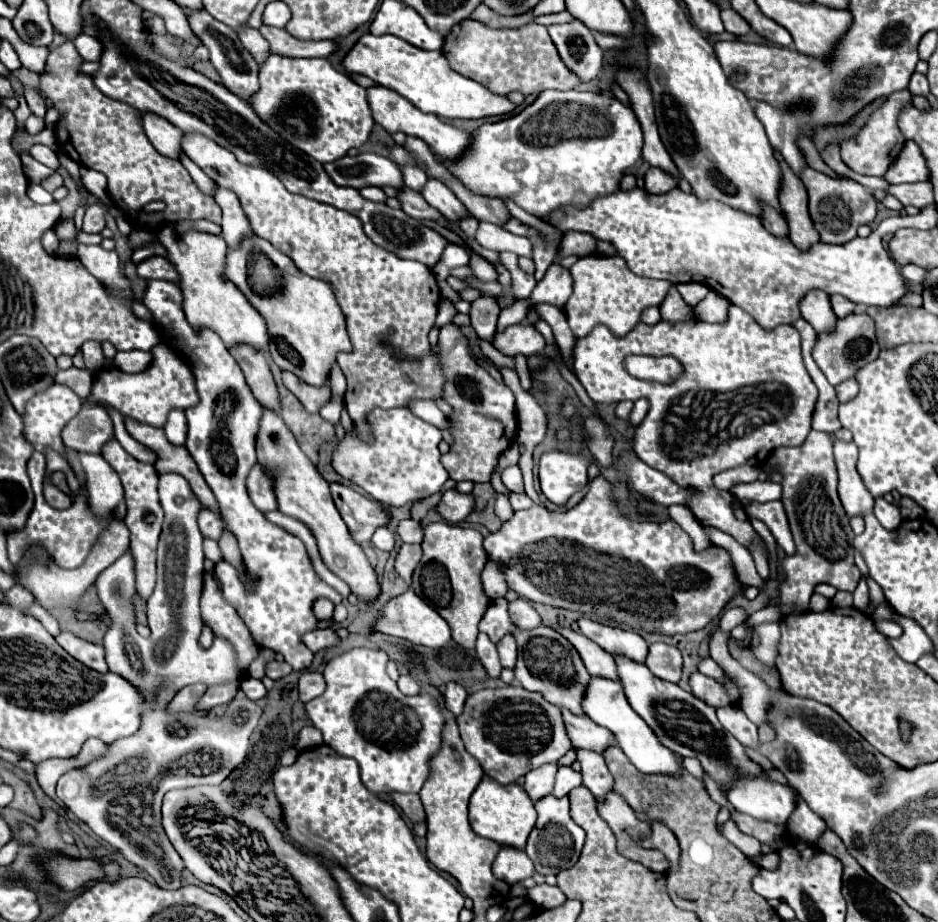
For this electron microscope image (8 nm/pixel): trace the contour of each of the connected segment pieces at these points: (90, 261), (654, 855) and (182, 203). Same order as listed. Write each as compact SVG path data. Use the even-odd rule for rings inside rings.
M78 244L78 258L86 266L86 270L90 270L90 274L94 274L100 282L104 282L106 286L116 290L118 296L126 296L126 298L132 296L130 282L118 270L118 254L116 252L102 250L100 246Z
M610 792L604 800L604 804L598 802L598 814L612 828L612 832L618 840L618 852L620 854L626 854L626 858L632 858L636 862L642 862L644 866L648 866L656 872L668 870L666 858L660 850L640 846L640 838L652 834L650 824L636 818L636 814L628 806L628 802L622 800L616 792Z
M66 40L62 46L50 52L46 70L40 74L42 96L50 98L54 108L60 112L60 118L56 122L56 142L62 152L86 168L102 172L108 178L108 196L112 204L136 228L156 230L156 224L198 218L220 224L222 210L218 210L214 198L198 190L180 162L172 162L154 150L146 138L146 132L142 130L142 112L124 102L104 96L94 86L94 78L80 72L82 64L84 60L74 44ZM150 202L162 202L164 210L146 212L144 206Z

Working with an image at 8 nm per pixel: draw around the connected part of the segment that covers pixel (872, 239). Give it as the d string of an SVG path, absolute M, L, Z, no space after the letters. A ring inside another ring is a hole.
M634 188L630 192L618 190L616 194L596 198L586 210L562 208L556 210L550 220L558 230L578 230L590 232L596 240L612 242L628 262L628 268L636 276L644 278L662 278L672 284L682 282L700 282L720 296L728 298L744 312L748 312L764 330L774 330L780 324L794 324L800 314L800 300L810 290L826 290L826 294L842 294L848 300L864 306L894 306L906 290L900 268L890 258L880 242L880 234L872 232L868 238L854 238L852 242L834 246L834 244L814 244L808 252L798 250L790 240L772 236L758 216L734 210L718 200L700 202L694 194L684 194L680 188L674 188L666 194L648 194L646 190Z

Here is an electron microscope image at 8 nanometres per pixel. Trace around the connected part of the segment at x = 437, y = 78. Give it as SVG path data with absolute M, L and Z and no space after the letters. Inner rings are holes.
M362 34L352 50L344 56L342 66L348 72L364 74L376 84L402 94L422 112L432 112L442 118L486 118L514 110L514 104L506 96L492 94L482 84L456 74L446 62L442 50L420 50L416 46L410 46L406 40L400 40L398 36Z

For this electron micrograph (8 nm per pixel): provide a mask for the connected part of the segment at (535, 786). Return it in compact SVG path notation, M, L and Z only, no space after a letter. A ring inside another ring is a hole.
M544 764L540 768L530 770L524 776L524 788L526 788L528 796L532 798L532 802L536 802L536 800L540 800L552 792L556 770L558 770L556 764Z

